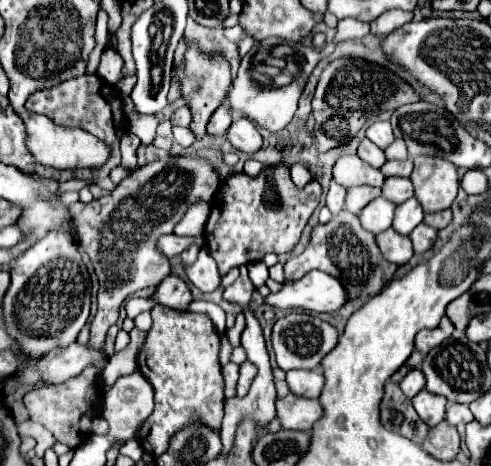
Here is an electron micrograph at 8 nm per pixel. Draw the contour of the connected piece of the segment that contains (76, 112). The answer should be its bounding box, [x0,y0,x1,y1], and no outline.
[26,74,126,190]

